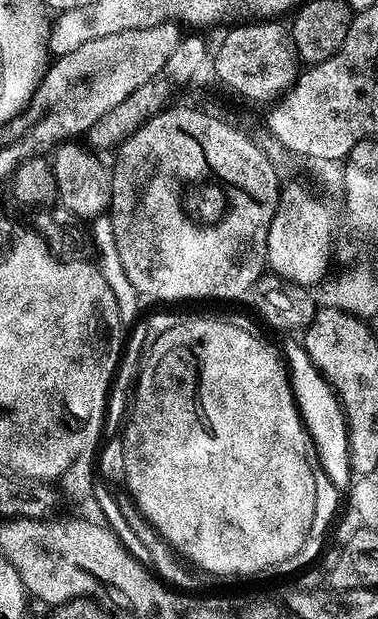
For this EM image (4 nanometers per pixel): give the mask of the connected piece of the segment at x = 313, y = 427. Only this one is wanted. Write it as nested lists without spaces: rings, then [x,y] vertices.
[[[301,342],[290,343],[284,351],[284,363],[288,368],[290,388],[294,390],[294,401],[298,405],[298,414],[308,432],[309,442],[319,454],[319,463],[334,486],[346,489],[351,486],[350,442],[346,436],[346,417],[334,388],[326,382],[326,378],[318,372],[313,361],[308,357],[305,346]]]

